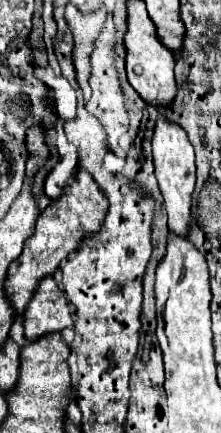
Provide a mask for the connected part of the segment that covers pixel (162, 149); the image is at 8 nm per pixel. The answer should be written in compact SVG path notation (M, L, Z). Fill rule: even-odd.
M160 118L154 128L152 152L154 152L156 178L158 178L160 192L164 196L164 206L168 212L168 228L172 234L186 238L190 232L190 206L192 206L192 192L194 192L194 184L196 184L194 148L188 142L188 136L180 126L170 124Z

